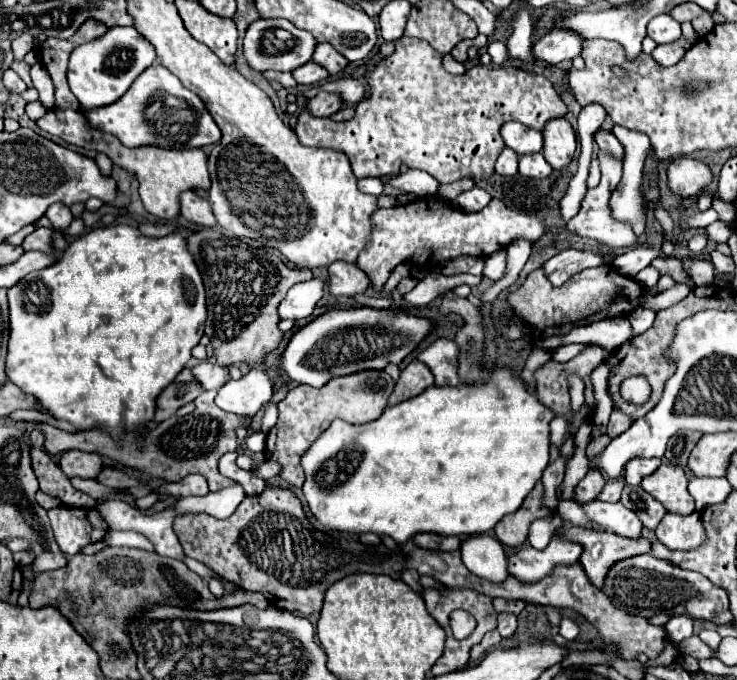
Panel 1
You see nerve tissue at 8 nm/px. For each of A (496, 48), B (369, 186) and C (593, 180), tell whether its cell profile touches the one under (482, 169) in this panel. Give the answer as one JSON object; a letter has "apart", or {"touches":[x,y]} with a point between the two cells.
{"A":{"touches":[499,65]},"B":{"touches":[371,177]},"C":"apart"}

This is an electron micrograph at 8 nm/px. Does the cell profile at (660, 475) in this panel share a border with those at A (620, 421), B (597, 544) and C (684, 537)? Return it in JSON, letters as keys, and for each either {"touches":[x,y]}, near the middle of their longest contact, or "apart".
{"A":"apart","B":"apart","C":{"touches":[681,514]}}

